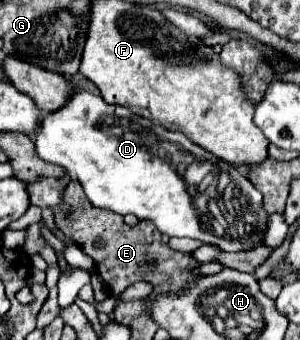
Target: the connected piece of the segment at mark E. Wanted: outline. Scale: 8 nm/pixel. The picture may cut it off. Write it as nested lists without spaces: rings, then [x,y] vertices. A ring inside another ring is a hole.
[[[72,177],[64,187],[62,201],[52,211],[56,227],[94,259],[96,271],[108,283],[112,295],[120,295],[136,281],[150,281],[156,287],[152,295],[164,291],[172,293],[184,289],[194,277],[198,277],[198,263],[192,259],[192,255],[176,253],[168,245],[164,245],[160,231],[154,229],[154,225],[148,221],[140,221],[136,227],[128,227],[120,215],[94,207],[76,177]],[[96,241],[104,241],[104,247],[94,247]]]

